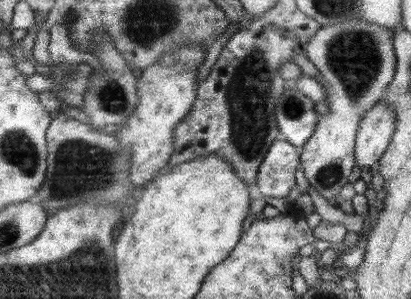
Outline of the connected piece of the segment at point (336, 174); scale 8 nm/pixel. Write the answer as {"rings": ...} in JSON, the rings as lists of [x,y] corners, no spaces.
{"rings":[[[347,20],[322,26],[304,46],[307,58],[323,73],[330,113],[321,115],[314,134],[302,146],[300,168],[309,185],[325,200],[336,198],[356,165],[355,138],[360,117],[374,106],[395,76],[393,32],[365,22]]]}

